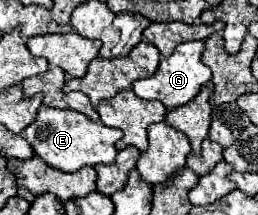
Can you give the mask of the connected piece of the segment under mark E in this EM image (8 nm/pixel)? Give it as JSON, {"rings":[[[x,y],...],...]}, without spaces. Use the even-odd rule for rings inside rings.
{"rings":[[[41,106],[37,120],[29,124],[21,136],[33,146],[35,154],[47,160],[53,168],[59,168],[63,172],[75,172],[83,166],[95,166],[95,164],[111,164],[117,156],[115,142],[123,136],[117,128],[109,128],[101,122],[93,122],[81,112],[75,110],[57,110],[49,106]]]}

